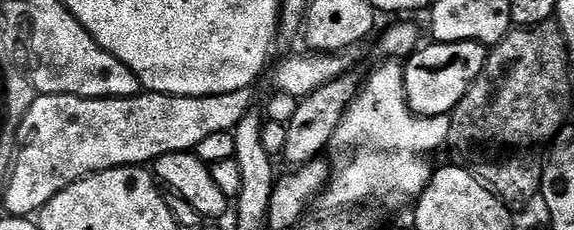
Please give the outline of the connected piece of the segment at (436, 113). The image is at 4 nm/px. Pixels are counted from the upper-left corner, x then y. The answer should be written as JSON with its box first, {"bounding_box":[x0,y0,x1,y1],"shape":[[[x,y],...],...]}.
{"bounding_box":[403,41,489,117],"shape":[[[476,41],[430,44],[416,49],[403,65],[407,102],[412,113],[417,113],[420,117],[445,117],[455,110],[457,103],[461,103],[477,75],[481,75],[489,49]]]}

